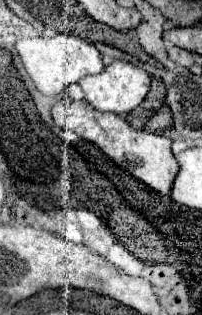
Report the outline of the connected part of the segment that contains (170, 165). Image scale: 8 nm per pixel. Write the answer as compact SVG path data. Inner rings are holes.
M65 97L65 99L55 103L53 119L59 125L57 129L61 131L59 137L65 139L64 143L69 141L67 145L75 145L79 141L87 139L87 141L99 145L105 155L109 155L125 171L129 171L131 175L141 179L145 185L149 185L157 193L161 193L161 195L169 195L171 193L173 181L175 181L175 177L179 173L179 163L173 157L171 139L169 137L157 135L157 133L149 133L149 131L137 131L121 115L101 113L101 111L93 109L87 101L73 101L71 97ZM71 141L75 141L75 143L71 143Z

